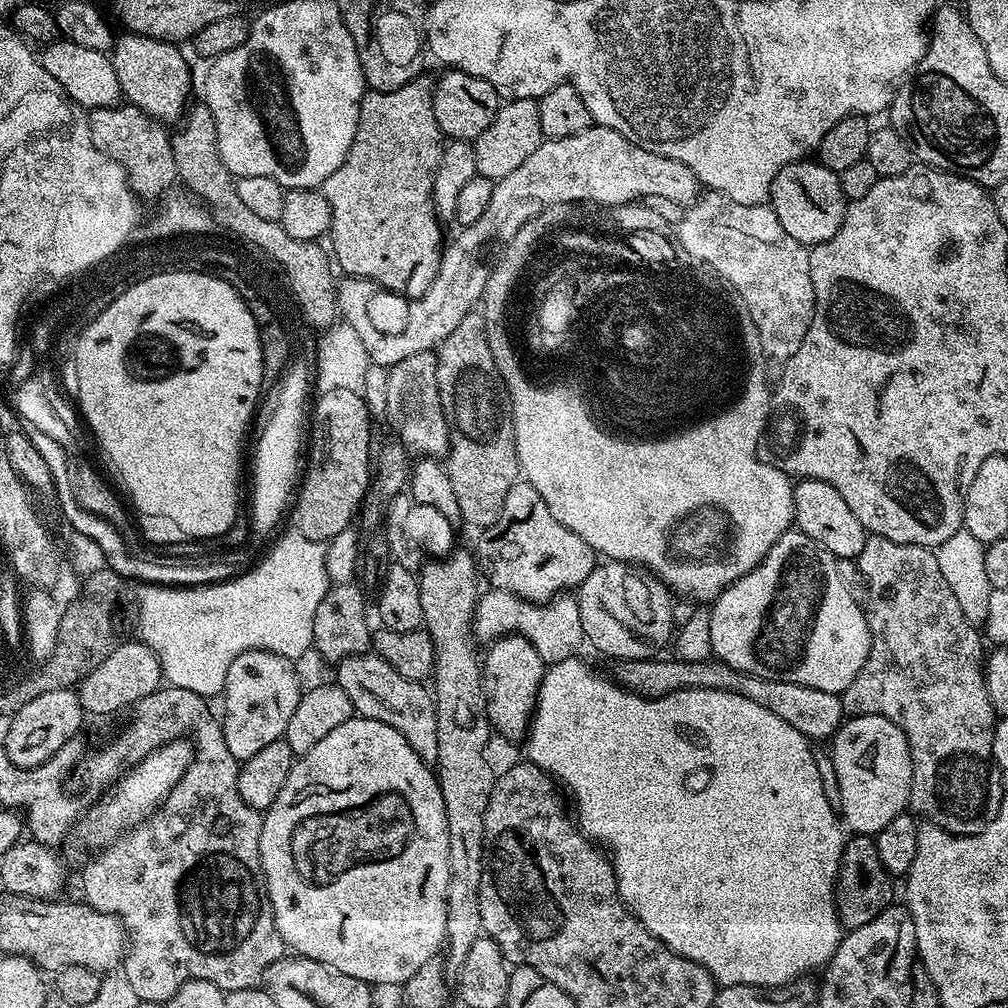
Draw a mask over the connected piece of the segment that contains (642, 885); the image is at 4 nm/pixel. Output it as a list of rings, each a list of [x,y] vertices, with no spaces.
[[[571,656],[557,664],[547,665],[536,699],[536,710],[528,726],[526,760],[529,764],[537,764],[562,785],[565,793],[568,791],[572,795],[571,807],[580,831],[610,853],[620,901],[670,951],[701,964],[717,985],[749,984],[759,988],[778,988],[781,984],[791,984],[807,977],[812,974],[808,972],[815,968],[823,969],[842,939],[842,925],[836,912],[836,879],[846,832],[841,817],[831,808],[822,792],[821,775],[815,765],[815,751],[810,740],[798,734],[790,722],[782,722],[782,718],[770,714],[766,706],[758,706],[750,702],[750,698],[742,698],[733,692],[679,688],[669,696],[638,696],[621,688],[607,675],[604,677],[592,672],[591,666],[580,659]]]

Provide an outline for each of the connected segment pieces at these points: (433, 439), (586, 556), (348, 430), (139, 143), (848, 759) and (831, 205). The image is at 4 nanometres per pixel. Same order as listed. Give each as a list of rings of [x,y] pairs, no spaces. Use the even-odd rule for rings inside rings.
[[[419,352],[402,358],[402,362],[387,369],[384,380],[384,412],[393,428],[395,439],[405,445],[416,458],[440,458],[448,451],[450,420],[440,402],[436,377],[436,353]]]
[[[517,482],[510,494],[506,494],[506,502],[502,502],[502,514],[498,514],[498,522],[479,533],[474,547],[474,555],[481,573],[488,575],[488,584],[493,588],[501,588],[524,600],[547,602],[569,590],[579,589],[580,584],[596,569],[598,554],[574,530],[566,530],[554,514],[550,514],[550,506],[542,502],[542,494],[534,490],[526,482]]]
[[[338,388],[330,391],[321,391],[321,396],[316,400],[316,409],[311,409],[310,412],[310,432],[312,428],[312,445],[307,445],[306,448],[306,464],[308,460],[308,469],[303,469],[302,479],[298,484],[298,491],[294,496],[294,508],[296,504],[296,524],[294,524],[295,531],[302,533],[306,538],[311,540],[318,540],[327,542],[333,540],[338,534],[342,534],[342,530],[346,530],[353,523],[352,518],[357,517],[358,511],[363,505],[364,498],[369,492],[370,479],[373,476],[374,463],[374,444],[372,446],[372,426],[368,422],[368,408],[364,405],[364,400],[359,396],[360,392],[357,389]]]
[[[127,102],[113,104],[110,108],[94,108],[88,112],[88,125],[94,146],[126,170],[128,182],[138,194],[160,193],[177,183],[169,129],[164,129],[167,127],[161,121],[146,115],[143,108]]]
[[[849,715],[835,732],[830,745],[841,791],[838,812],[853,833],[875,837],[882,826],[905,815],[912,799],[912,759],[906,734],[902,734],[898,725],[881,716]]]
[[[805,158],[795,160],[781,170],[778,178],[774,178],[770,206],[774,214],[778,214],[778,222],[782,222],[790,238],[798,238],[798,242],[811,246],[826,242],[838,234],[838,226],[842,226],[844,221],[846,201],[839,175],[831,172],[825,164]]]

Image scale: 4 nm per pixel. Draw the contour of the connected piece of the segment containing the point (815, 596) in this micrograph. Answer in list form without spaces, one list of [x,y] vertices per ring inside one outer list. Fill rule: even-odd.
[[[789,530],[774,542],[774,546],[762,558],[762,562],[754,570],[750,570],[740,579],[737,584],[732,585],[724,591],[716,600],[711,601],[708,621],[710,622],[710,651],[717,660],[726,662],[736,672],[745,672],[761,676],[767,680],[781,680],[787,684],[797,684],[798,686],[812,687],[814,690],[830,691],[843,694],[848,689],[850,682],[858,678],[862,666],[866,666],[866,658],[870,654],[870,626],[868,619],[864,617],[864,610],[861,601],[856,601],[854,593],[848,589],[848,584],[844,581],[844,576],[840,573],[841,565],[835,556],[832,556],[818,542],[810,539],[805,532],[799,530]]]

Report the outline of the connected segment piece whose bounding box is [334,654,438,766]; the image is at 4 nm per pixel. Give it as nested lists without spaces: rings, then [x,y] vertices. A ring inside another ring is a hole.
[[[375,654],[347,656],[335,665],[335,683],[346,690],[346,698],[350,698],[353,713],[371,720],[382,722],[386,726],[394,726],[406,742],[422,758],[424,763],[435,765],[438,758],[438,722],[436,721],[436,702],[432,693],[419,680],[402,678],[390,662],[386,662]]]

